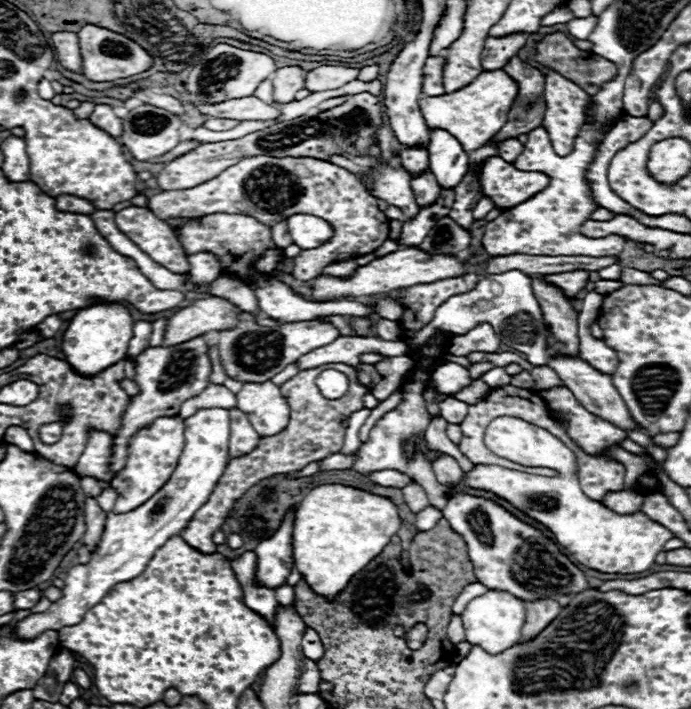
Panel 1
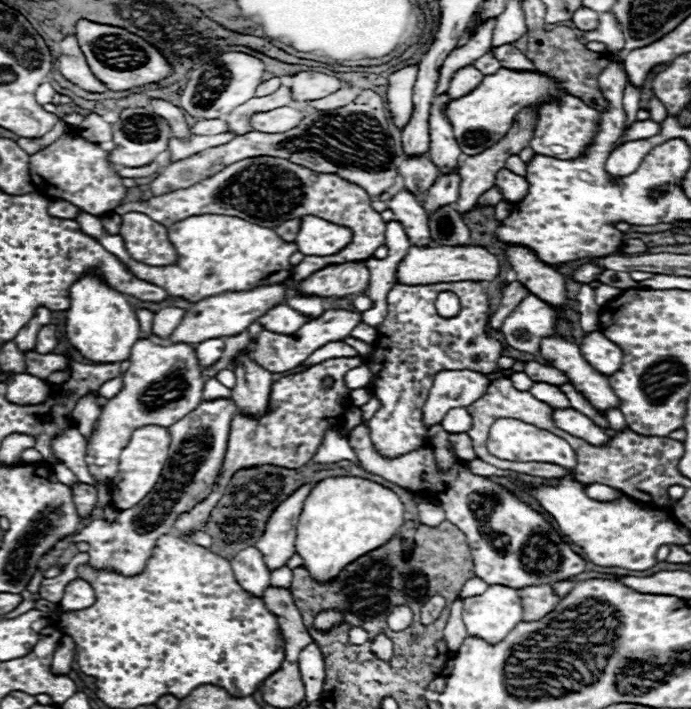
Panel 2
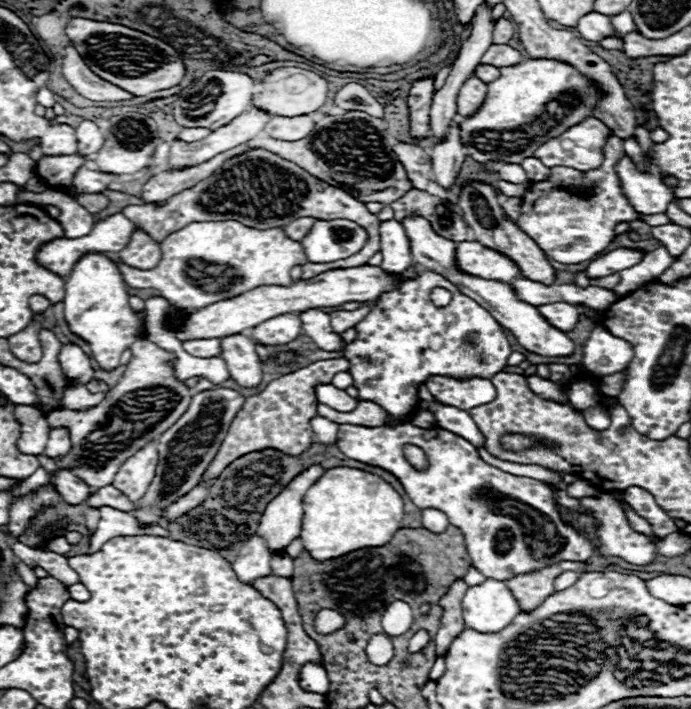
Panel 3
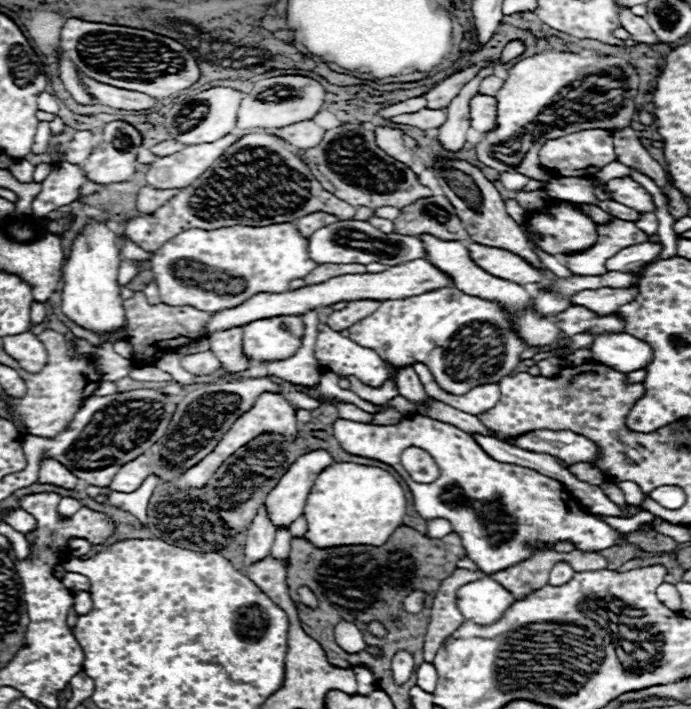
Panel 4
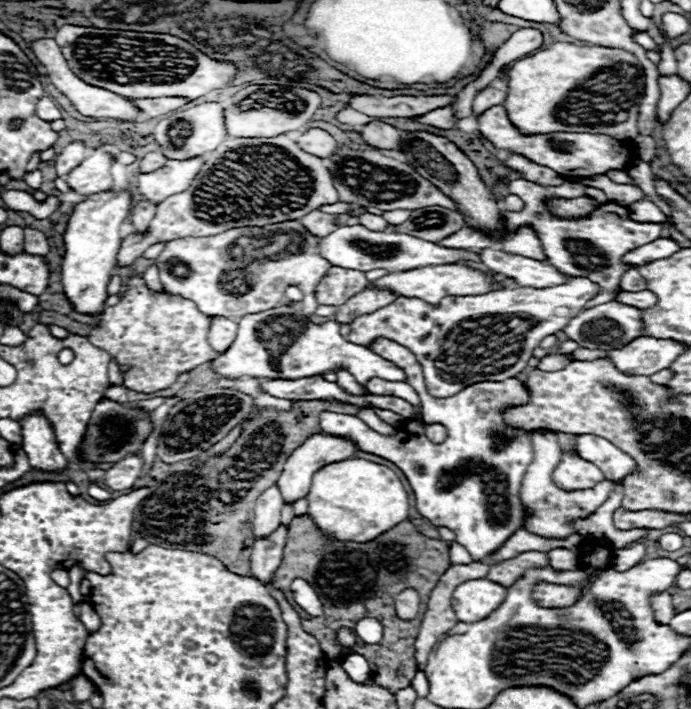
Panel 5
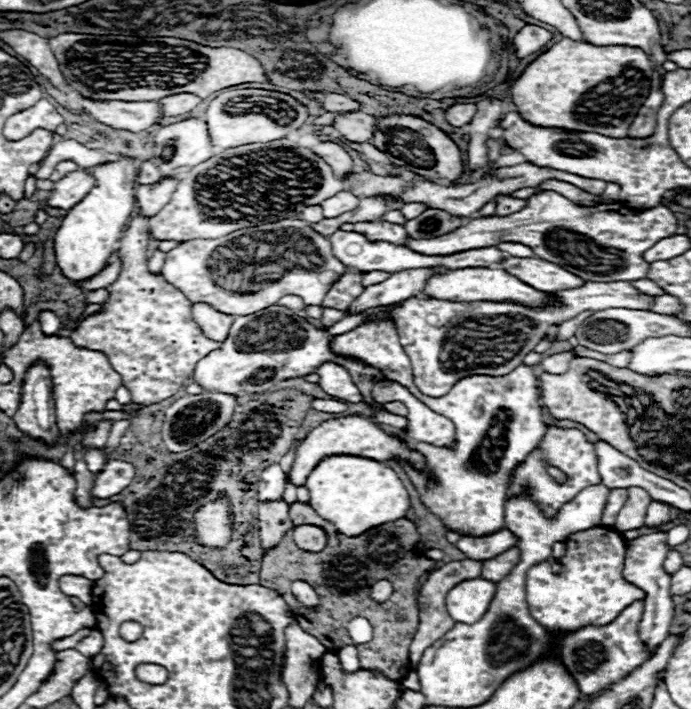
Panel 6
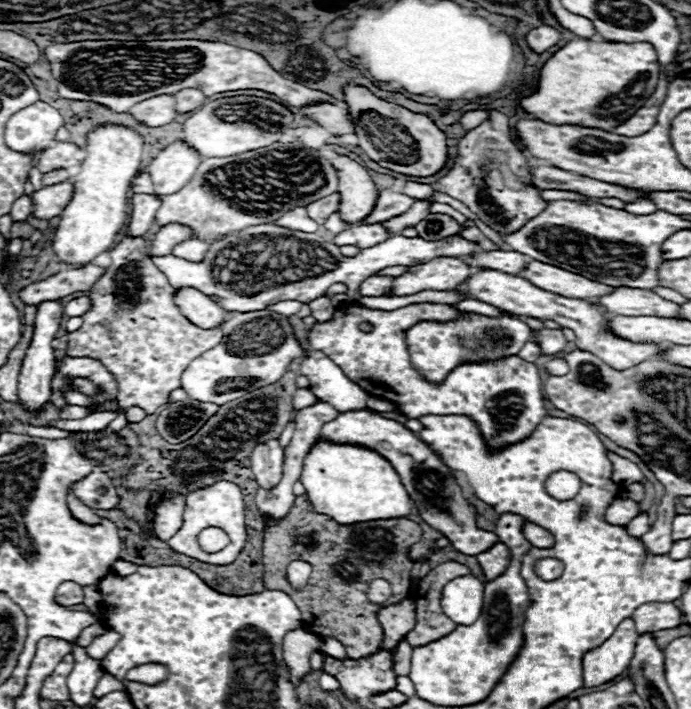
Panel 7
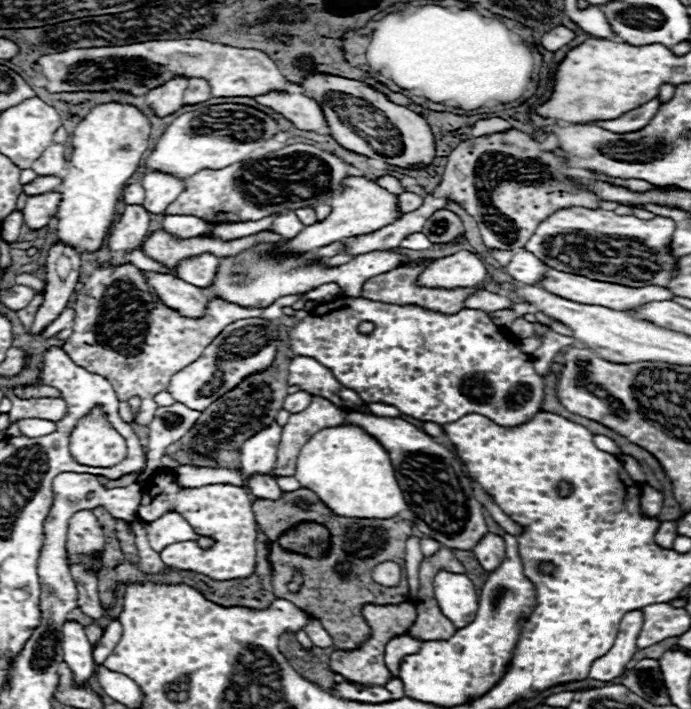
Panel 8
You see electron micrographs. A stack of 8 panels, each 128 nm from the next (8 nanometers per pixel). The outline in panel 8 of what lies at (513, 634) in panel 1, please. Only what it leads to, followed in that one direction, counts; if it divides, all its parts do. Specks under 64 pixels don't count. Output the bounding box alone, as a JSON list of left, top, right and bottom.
[434,570,478,628]

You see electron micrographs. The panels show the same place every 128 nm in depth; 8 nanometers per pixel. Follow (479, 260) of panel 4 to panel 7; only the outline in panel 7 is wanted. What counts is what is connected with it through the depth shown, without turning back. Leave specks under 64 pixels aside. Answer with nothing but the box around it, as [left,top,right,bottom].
[520,260,614,300]

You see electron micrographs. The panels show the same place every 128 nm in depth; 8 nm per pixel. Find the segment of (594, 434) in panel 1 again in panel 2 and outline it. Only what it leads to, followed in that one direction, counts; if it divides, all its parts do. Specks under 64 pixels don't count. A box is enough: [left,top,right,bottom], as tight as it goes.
[560,382,608,430]

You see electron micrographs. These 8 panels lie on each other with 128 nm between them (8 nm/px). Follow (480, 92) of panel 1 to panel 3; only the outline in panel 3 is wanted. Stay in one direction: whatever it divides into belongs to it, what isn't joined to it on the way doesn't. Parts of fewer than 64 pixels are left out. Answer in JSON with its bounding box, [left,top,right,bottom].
[460,58,596,164]

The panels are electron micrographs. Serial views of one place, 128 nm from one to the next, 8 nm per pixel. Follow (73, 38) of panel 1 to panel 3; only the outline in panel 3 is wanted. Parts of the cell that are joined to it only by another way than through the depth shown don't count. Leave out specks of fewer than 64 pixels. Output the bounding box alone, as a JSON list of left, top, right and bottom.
[62,46,134,102]

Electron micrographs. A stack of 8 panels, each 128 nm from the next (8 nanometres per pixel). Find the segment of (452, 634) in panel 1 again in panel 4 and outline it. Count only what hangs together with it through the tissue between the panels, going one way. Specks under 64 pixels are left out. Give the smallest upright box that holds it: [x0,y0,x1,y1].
[424,568,486,662]

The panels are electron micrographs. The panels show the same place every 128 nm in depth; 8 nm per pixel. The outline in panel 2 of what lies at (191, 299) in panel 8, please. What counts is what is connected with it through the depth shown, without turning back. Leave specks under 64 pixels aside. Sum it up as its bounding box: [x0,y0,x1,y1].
[232,350,272,416]

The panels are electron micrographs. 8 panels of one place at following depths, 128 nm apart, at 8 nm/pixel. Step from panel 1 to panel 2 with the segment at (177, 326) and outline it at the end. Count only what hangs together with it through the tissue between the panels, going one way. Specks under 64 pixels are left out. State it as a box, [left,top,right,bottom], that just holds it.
[172,284,286,344]

